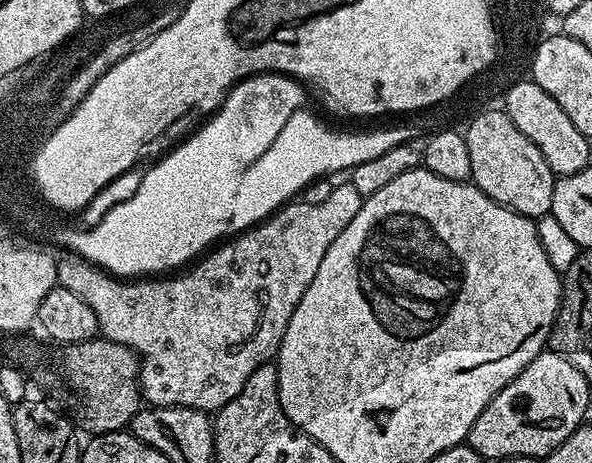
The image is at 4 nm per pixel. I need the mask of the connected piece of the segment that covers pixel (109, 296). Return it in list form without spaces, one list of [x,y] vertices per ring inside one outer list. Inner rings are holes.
[[[344,182],[337,183],[328,197],[314,206],[288,202],[255,227],[213,247],[203,259],[184,270],[189,272],[181,271],[167,278],[117,278],[81,256],[64,254],[56,260],[56,279],[59,287],[78,294],[78,298],[94,310],[103,339],[118,342],[139,356],[140,394],[151,407],[182,406],[215,414],[246,386],[258,366],[275,357],[294,306],[302,302],[306,286],[314,282],[314,274],[318,274],[318,266],[322,266],[322,258],[326,258],[326,250],[330,250],[334,238],[350,226],[365,199],[351,182]]]

